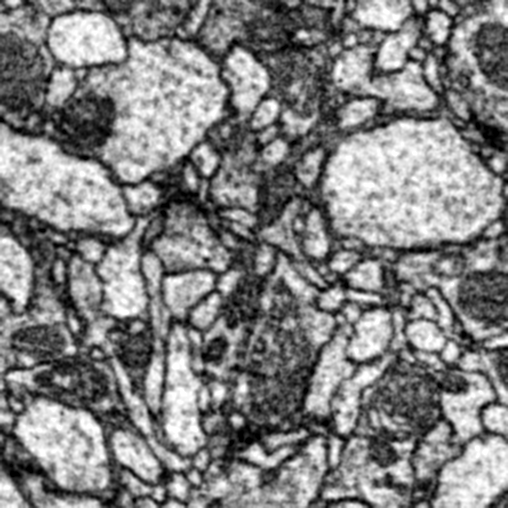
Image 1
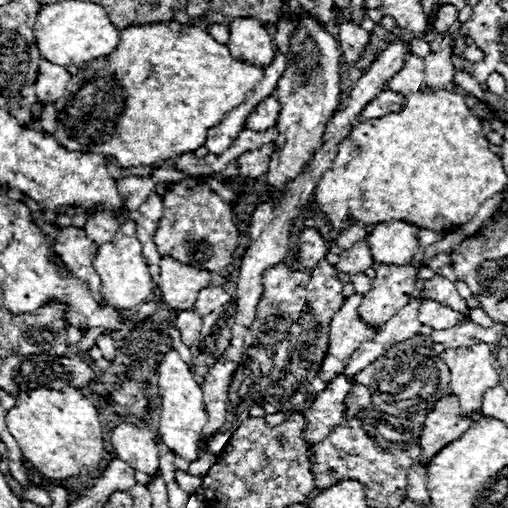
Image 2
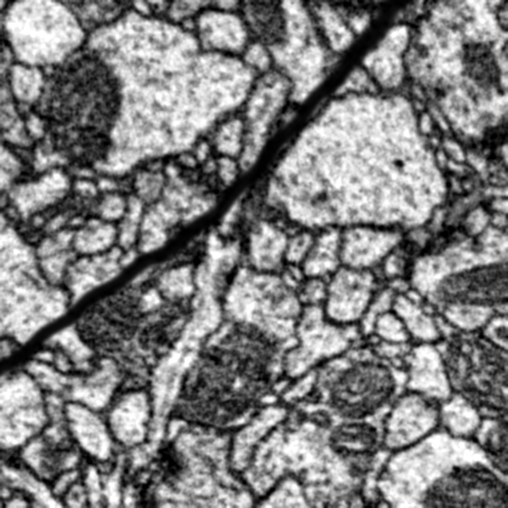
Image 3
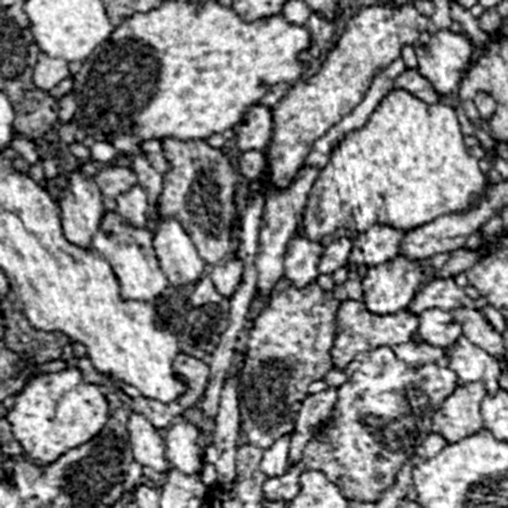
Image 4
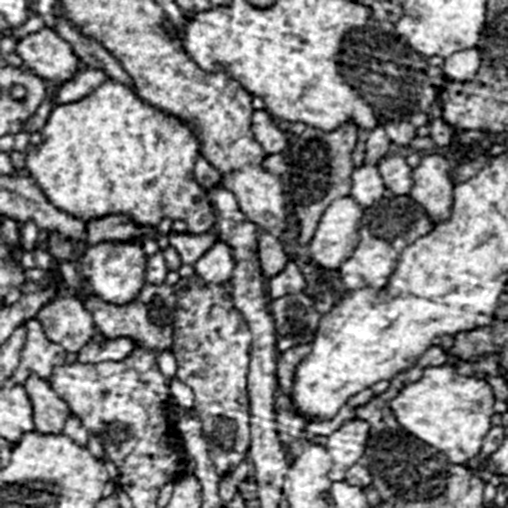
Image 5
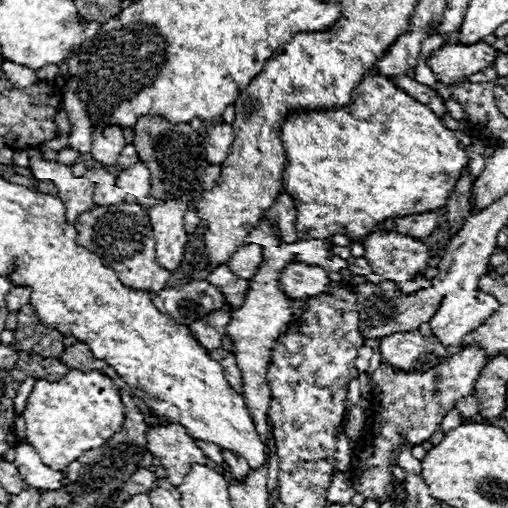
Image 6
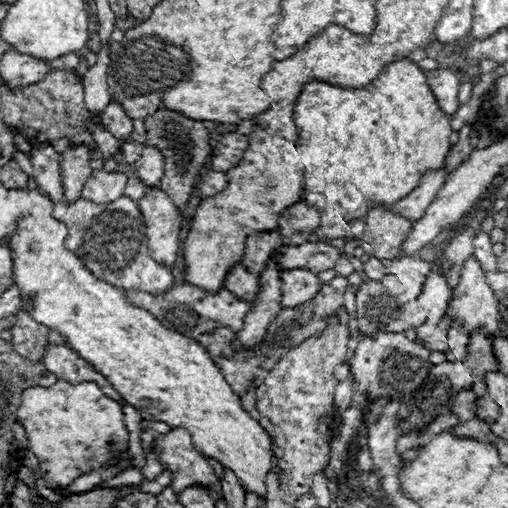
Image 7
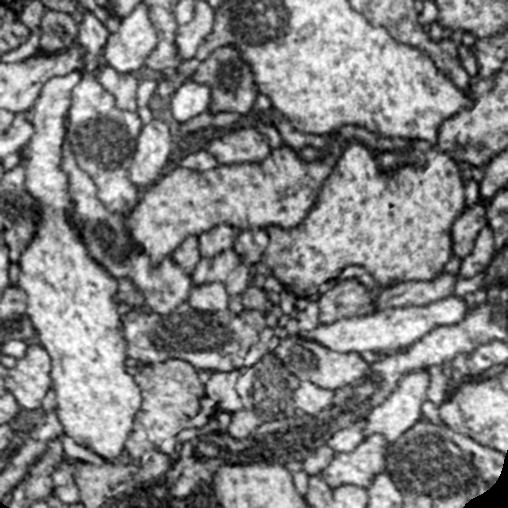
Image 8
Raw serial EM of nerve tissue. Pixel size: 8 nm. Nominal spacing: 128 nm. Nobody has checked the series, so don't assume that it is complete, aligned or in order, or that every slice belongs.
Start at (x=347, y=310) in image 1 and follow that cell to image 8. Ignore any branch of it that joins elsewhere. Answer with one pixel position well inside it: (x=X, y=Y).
(x=308, y=320)

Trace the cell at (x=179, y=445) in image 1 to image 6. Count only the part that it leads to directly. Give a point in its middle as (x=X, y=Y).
(x=207, y=505)

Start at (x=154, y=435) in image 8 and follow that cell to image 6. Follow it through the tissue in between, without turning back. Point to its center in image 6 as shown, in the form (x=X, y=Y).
(x=312, y=373)

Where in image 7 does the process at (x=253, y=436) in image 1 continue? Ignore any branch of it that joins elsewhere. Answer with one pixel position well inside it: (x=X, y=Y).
(x=395, y=303)

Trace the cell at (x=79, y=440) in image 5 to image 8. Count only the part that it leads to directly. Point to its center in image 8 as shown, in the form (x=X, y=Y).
(x=318, y=460)

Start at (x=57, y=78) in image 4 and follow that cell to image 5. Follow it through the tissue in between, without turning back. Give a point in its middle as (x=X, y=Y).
(x=459, y=68)

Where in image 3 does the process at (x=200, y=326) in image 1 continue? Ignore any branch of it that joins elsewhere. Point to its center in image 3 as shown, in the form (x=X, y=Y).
(x=177, y=284)

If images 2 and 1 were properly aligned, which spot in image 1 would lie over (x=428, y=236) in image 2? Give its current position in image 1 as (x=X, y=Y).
(x=417, y=258)

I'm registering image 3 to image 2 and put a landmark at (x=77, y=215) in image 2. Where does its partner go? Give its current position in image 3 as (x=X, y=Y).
(x=60, y=231)

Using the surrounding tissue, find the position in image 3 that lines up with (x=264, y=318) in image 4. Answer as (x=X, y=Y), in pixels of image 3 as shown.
(x=225, y=317)

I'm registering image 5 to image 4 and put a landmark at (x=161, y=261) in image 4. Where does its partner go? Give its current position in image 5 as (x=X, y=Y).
(x=346, y=253)

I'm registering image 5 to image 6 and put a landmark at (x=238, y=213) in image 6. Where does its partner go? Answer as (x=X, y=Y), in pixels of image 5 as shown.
(x=259, y=203)

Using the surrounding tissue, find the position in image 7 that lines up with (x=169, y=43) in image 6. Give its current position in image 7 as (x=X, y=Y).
(x=183, y=63)

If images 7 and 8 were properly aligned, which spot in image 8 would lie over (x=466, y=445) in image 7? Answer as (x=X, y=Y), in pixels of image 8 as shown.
(x=283, y=493)

